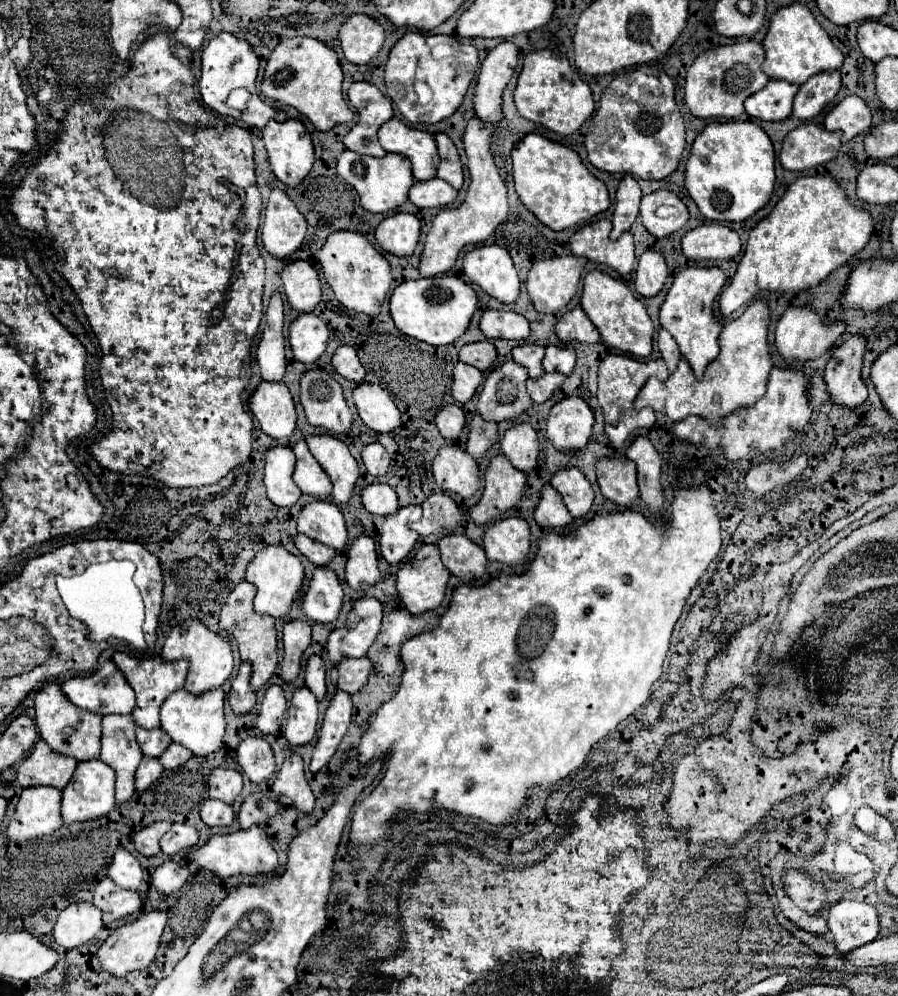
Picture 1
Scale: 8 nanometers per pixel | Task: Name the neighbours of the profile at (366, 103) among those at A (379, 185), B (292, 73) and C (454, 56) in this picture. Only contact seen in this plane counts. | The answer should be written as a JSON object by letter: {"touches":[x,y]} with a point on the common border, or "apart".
{"A":{"touches":[364,154]},"B":{"touches":[350,106]},"C":{"touches":[389,99]}}

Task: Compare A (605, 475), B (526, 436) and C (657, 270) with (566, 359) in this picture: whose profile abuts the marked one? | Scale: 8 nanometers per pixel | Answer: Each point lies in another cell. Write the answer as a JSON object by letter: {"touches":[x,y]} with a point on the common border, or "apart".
{"A":"apart","B":"apart","C":"apart"}

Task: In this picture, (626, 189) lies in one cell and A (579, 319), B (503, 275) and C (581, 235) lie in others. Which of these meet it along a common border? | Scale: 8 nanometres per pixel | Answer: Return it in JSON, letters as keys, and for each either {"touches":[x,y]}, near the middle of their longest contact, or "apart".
{"A":"apart","B":"apart","C":{"touches":[612,228]}}

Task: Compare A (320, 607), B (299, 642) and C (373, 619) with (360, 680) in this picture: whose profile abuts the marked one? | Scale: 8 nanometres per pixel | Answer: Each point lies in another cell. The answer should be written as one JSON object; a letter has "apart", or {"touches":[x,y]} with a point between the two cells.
{"A":"apart","B":"apart","C":{"touches":[345,659]}}

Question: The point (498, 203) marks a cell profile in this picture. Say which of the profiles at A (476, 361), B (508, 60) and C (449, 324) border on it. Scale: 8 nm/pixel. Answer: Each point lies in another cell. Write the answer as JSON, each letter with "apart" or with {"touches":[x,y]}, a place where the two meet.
{"A":"apart","B":{"touches":[485,120]},"C":{"touches":[436,275]}}

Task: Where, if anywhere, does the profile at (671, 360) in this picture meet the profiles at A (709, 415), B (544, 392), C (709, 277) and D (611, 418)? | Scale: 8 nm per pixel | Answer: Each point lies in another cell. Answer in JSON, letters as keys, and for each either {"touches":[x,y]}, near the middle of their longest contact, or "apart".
{"A":{"touches":[676,366]},"B":"apart","C":{"touches":[673,340]},"D":{"touches":[665,364]}}

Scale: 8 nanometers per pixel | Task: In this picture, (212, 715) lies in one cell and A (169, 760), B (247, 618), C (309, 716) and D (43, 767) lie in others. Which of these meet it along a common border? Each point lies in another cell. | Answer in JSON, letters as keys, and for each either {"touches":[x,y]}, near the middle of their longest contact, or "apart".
{"A":{"touches":[184,746]},"B":"apart","C":"apart","D":"apart"}

